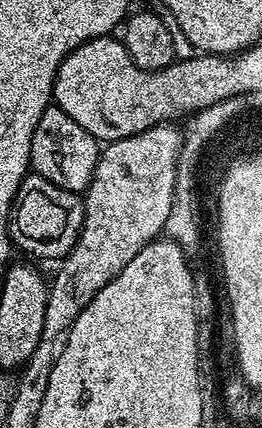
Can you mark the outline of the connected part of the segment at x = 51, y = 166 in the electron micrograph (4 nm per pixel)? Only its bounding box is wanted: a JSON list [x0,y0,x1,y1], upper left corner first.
[29,105,98,193]

